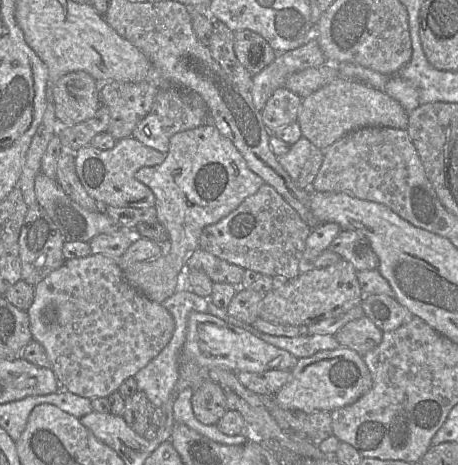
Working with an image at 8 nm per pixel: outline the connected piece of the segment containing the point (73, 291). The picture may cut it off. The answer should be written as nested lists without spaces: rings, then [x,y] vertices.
[[[91,254],[83,258],[65,260],[60,268],[51,272],[34,286],[34,300],[26,312],[29,317],[32,338],[45,348],[48,359],[51,362],[51,369],[61,389],[89,399],[108,397],[113,392],[118,391],[124,380],[135,376],[139,370],[144,368],[167,346],[175,331],[175,321],[170,312],[161,303],[148,299],[127,281],[120,267],[119,260],[102,254]]]

